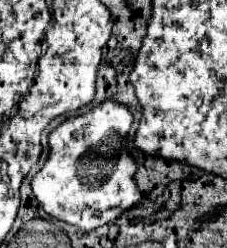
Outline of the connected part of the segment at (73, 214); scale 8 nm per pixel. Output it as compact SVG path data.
M101 103L89 113L67 119L49 133L47 163L31 179L33 193L49 215L91 231L141 203L141 193L133 181L137 163L127 153L127 131L131 123L133 115L127 107Z

